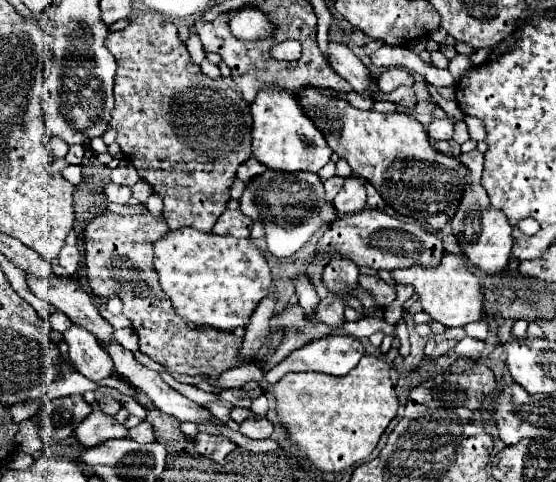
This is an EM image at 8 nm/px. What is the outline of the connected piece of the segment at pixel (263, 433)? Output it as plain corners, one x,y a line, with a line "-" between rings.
246,419
240,427
240,433
248,439
270,439
274,425
268,419

